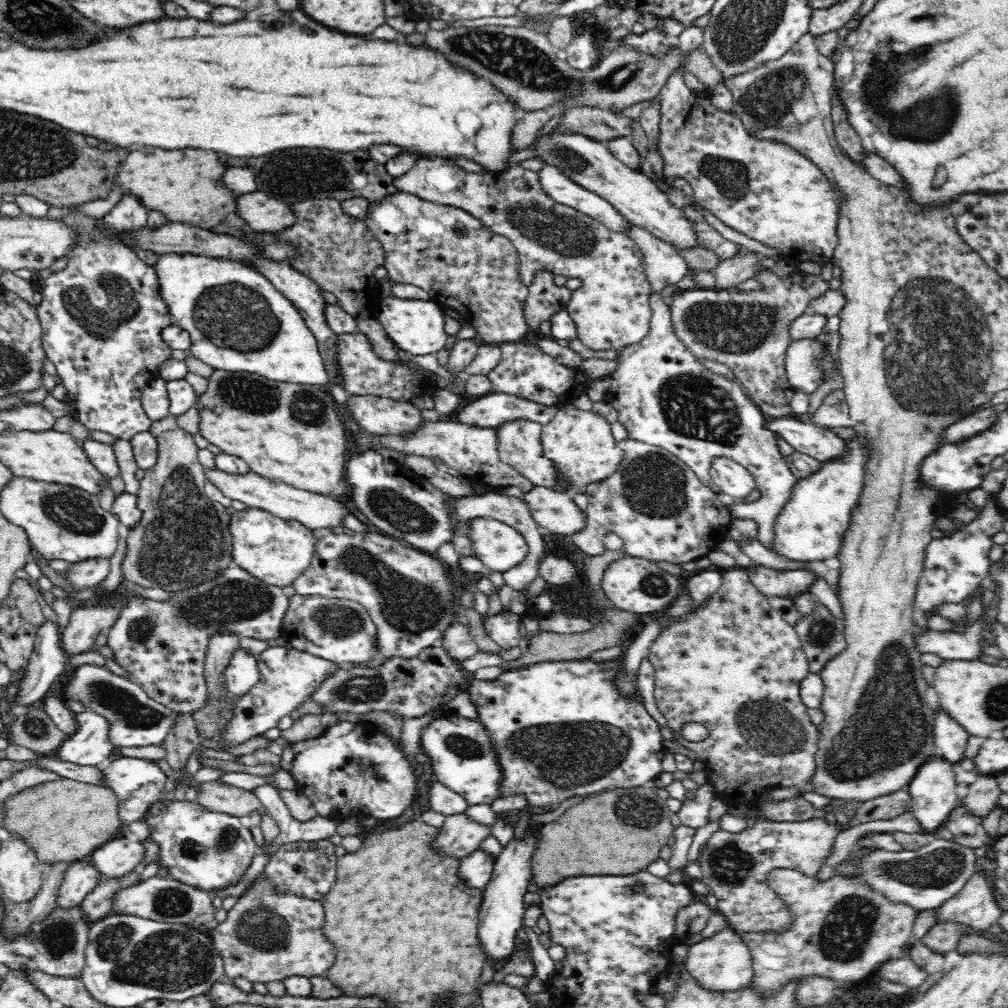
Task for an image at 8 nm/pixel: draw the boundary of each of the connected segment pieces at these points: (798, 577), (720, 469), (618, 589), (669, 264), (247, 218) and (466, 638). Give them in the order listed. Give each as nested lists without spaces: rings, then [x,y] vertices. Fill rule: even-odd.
[[[752,565],[747,568],[747,571],[753,587],[767,598],[771,596],[788,597],[795,593],[805,593],[809,585],[819,579],[815,572],[800,569],[780,571],[763,565],[761,567]]]
[[[720,457],[720,460],[712,459],[711,465],[709,473],[716,491],[724,492],[738,501],[757,488],[752,473],[734,460]]]
[[[622,557],[613,561],[604,571],[602,589],[616,609],[645,615],[656,610],[664,611],[678,598],[682,586],[676,575],[668,574],[654,562],[639,557]]]
[[[629,221],[627,224],[630,224],[628,237],[634,240],[643,252],[645,273],[650,281],[653,297],[656,298],[666,286],[680,282],[686,276],[688,266],[671,244],[666,244],[642,226]]]
[[[257,190],[246,194],[246,196],[240,196],[238,202],[240,202],[240,208],[235,215],[242,218],[245,223],[248,222],[248,226],[253,231],[278,232],[294,224],[294,214],[290,211],[289,205],[278,199],[270,198]]]
[[[458,622],[451,624],[445,630],[440,645],[452,659],[460,663],[471,659],[480,652],[474,636],[470,633],[469,626]]]

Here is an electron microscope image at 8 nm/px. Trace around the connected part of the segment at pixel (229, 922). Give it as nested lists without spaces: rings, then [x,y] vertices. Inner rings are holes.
[[[258,882],[227,918],[218,923],[210,937],[223,960],[225,975],[232,980],[240,976],[250,982],[272,982],[291,976],[322,976],[336,960],[336,950],[323,932],[323,901],[296,894],[282,894],[269,882]]]

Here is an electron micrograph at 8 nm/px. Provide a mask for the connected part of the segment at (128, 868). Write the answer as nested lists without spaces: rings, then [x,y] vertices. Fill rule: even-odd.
[[[130,835],[112,838],[99,846],[88,859],[106,878],[120,878],[131,873],[144,858],[144,843]]]

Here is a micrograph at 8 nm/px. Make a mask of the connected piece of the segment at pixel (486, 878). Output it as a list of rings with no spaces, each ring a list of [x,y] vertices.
[[[480,849],[472,852],[460,862],[460,880],[468,888],[483,890],[490,882],[495,861]]]

